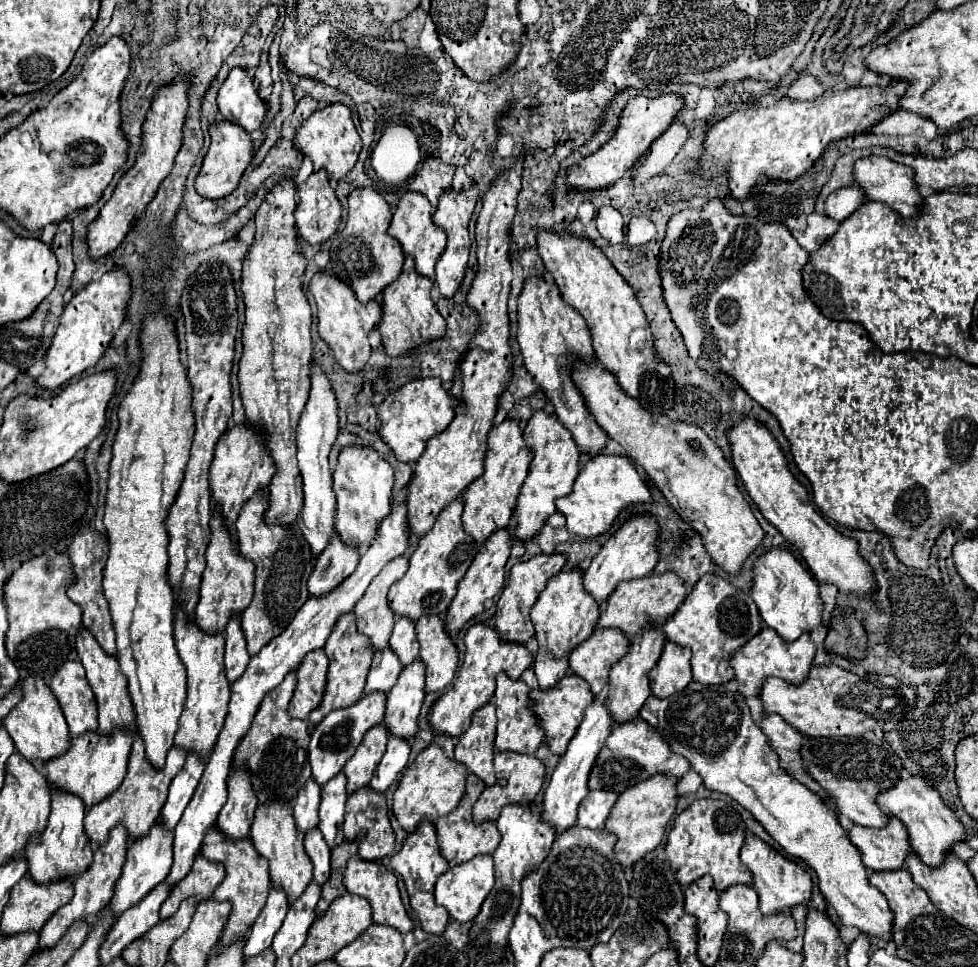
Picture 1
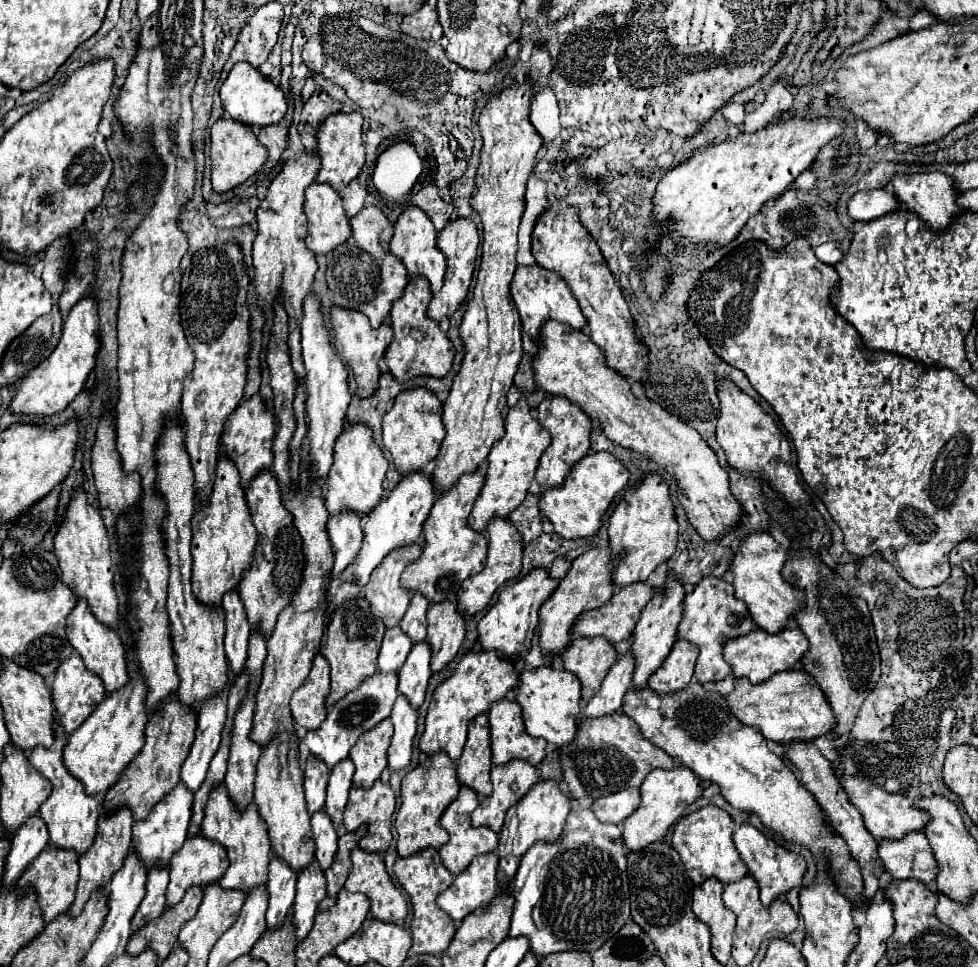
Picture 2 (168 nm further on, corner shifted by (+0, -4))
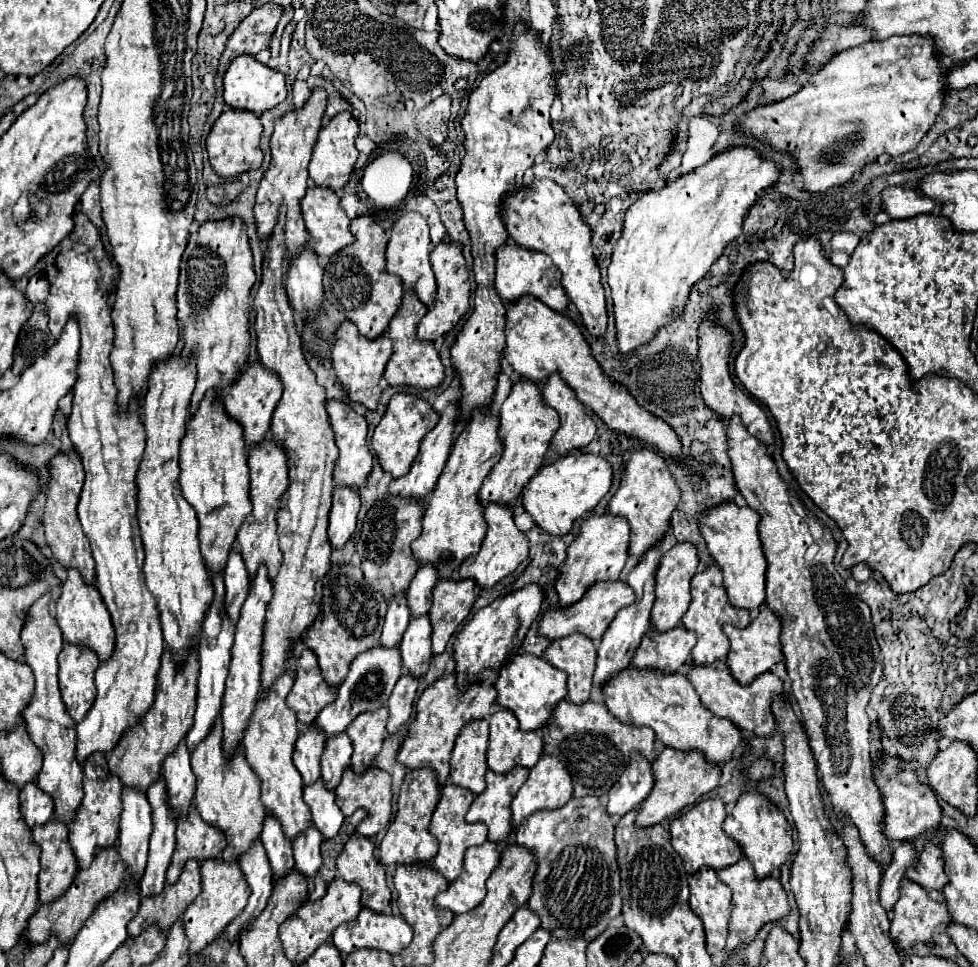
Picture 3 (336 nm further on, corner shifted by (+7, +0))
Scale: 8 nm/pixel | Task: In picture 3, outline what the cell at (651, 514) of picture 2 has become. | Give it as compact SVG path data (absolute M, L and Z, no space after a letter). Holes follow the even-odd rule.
M651 448L633 450L625 460L623 478L619 484L619 490L609 500L609 514L625 518L631 526L631 542L629 542L629 556L639 562L641 556L645 556L647 550L651 550L655 544L661 542L661 538L669 532L669 520L679 504L679 488L675 480L671 478L665 460L653 452Z

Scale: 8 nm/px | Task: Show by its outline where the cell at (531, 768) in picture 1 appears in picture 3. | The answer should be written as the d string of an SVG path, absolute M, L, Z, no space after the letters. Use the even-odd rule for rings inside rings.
M515 766L511 772L495 774L487 770L487 788L485 792L477 794L469 812L465 816L467 822L485 822L489 826L487 838L491 842L503 842L513 832L511 824L511 800L515 798L517 790L527 780L529 770L523 766Z

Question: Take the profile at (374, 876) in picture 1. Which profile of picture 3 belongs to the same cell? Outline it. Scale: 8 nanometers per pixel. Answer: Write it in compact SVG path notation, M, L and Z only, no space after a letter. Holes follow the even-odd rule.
M353 834L337 858L337 876L361 886L361 902L375 912L389 912L391 890L383 864L375 858L375 844L369 838Z

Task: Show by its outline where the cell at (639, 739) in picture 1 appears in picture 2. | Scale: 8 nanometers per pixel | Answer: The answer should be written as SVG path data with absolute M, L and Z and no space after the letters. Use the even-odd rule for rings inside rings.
M614 712L598 718L582 718L578 722L576 738L560 748L560 766L572 798L584 804L632 786L640 786L650 770L670 770L674 768L674 760L662 748L650 744L650 740L640 734L634 720L622 712Z

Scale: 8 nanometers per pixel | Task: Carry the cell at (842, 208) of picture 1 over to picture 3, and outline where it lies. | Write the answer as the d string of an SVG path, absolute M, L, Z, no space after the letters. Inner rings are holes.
M891 186L881 192L881 210L889 214L891 218L911 218L915 214L929 214L937 210L937 204L933 204L927 196L923 196L919 190Z

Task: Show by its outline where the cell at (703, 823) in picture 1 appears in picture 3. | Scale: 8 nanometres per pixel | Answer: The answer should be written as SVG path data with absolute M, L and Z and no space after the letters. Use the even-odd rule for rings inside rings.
M709 798L709 800L695 804L691 810L677 816L675 820L671 820L671 828L669 828L671 844L677 850L677 854L681 856L687 874L695 874L701 866L711 866L713 870L723 870L741 860L743 854L741 854L739 844L735 840L731 840L721 828L725 822L725 816L727 816L725 804L721 802L721 798Z

